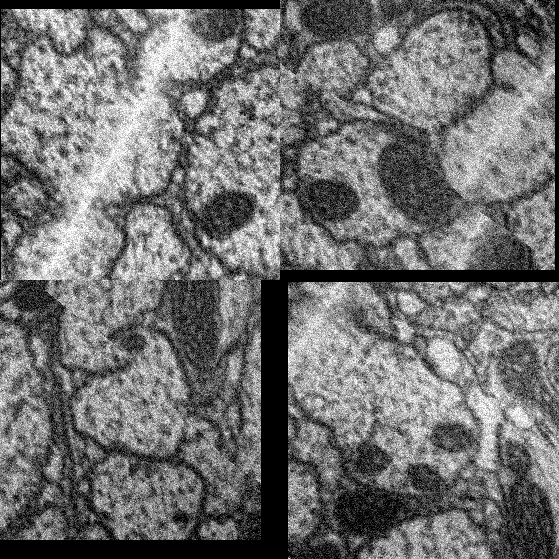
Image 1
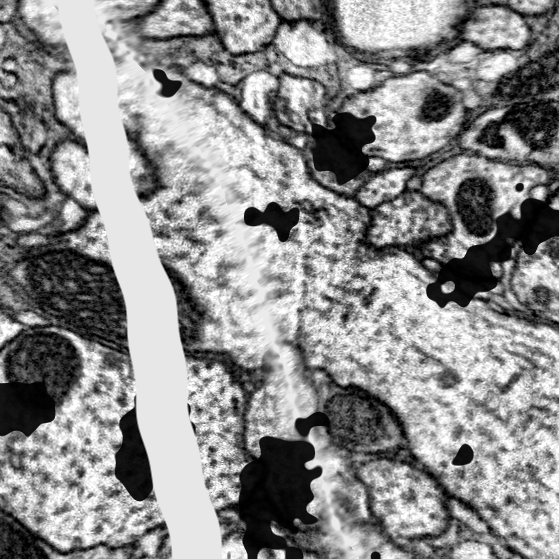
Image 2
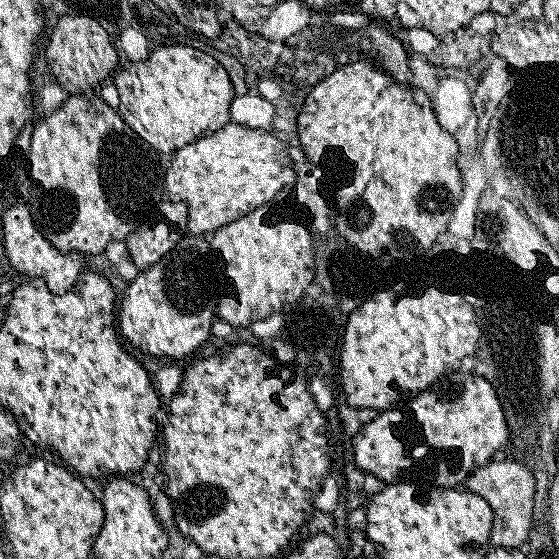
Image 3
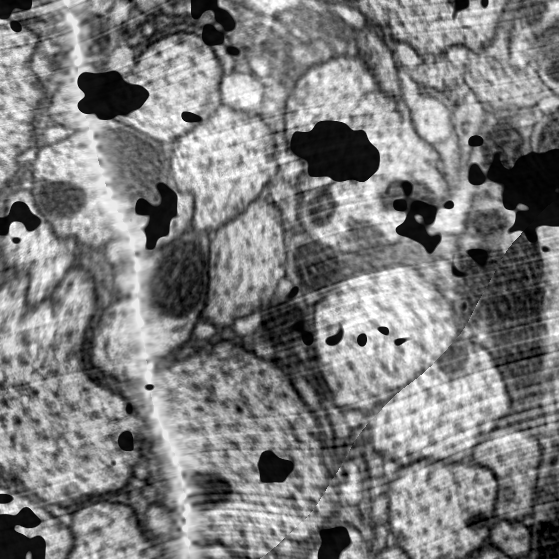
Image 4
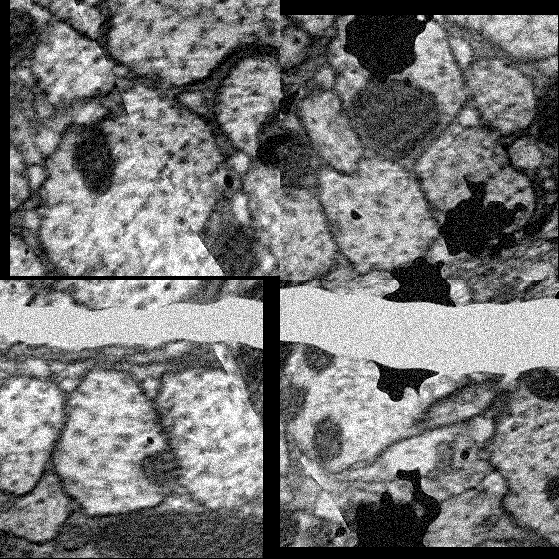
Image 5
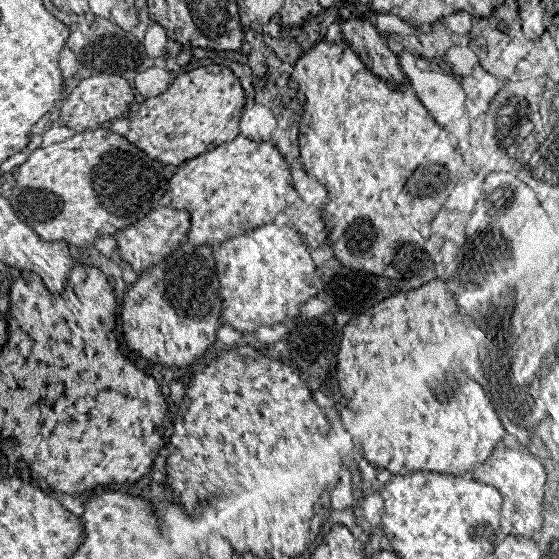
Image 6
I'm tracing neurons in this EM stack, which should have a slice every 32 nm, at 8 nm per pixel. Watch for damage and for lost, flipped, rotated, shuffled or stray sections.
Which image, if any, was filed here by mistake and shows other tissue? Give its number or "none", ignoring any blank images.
2

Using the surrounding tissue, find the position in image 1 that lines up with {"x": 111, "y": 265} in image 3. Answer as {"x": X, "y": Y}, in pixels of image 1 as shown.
{"x": 397, "y": 260}

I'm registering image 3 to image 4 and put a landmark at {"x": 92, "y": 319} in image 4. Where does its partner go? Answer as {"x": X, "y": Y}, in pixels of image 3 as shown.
{"x": 114, "y": 301}

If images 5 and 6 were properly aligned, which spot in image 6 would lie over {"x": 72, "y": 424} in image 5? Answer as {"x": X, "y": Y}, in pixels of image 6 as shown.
{"x": 422, "y": 464}

